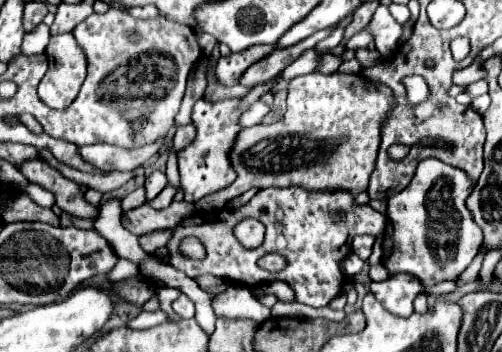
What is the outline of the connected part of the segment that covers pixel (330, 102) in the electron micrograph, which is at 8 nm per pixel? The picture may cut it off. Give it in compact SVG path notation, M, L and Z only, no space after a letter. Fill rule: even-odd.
M310 73L294 77L288 85L288 109L282 121L272 125L254 125L242 129L230 149L230 163L236 171L236 179L222 191L216 191L198 201L198 211L220 211L228 201L242 195L252 187L290 187L298 185L310 191L348 191L358 195L368 189L370 173L374 171L376 153L380 145L380 127L384 115L394 105L392 91L388 87L368 87L362 75L342 75L342 73ZM304 137L322 145L322 149L304 149Z

